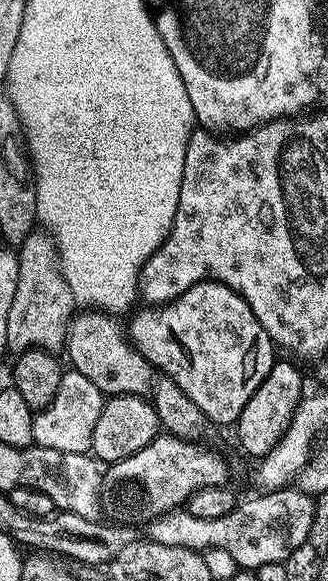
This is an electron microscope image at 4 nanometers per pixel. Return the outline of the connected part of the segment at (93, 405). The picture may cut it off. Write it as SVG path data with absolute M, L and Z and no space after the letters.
M64 370L61 377L61 389L53 397L53 401L35 415L33 421L33 437L41 447L61 449L65 453L88 454L91 449L91 434L97 425L97 417L101 417L101 409L105 402L103 392L79 371Z

